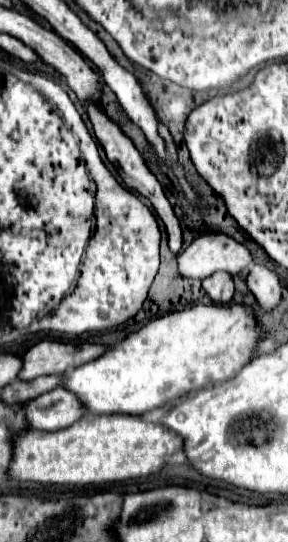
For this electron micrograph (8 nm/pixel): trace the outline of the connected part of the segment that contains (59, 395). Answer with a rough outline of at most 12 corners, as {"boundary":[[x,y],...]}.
{"boundary":[[56,387],[26,403],[34,429],[58,431],[80,421],[82,405]]}

